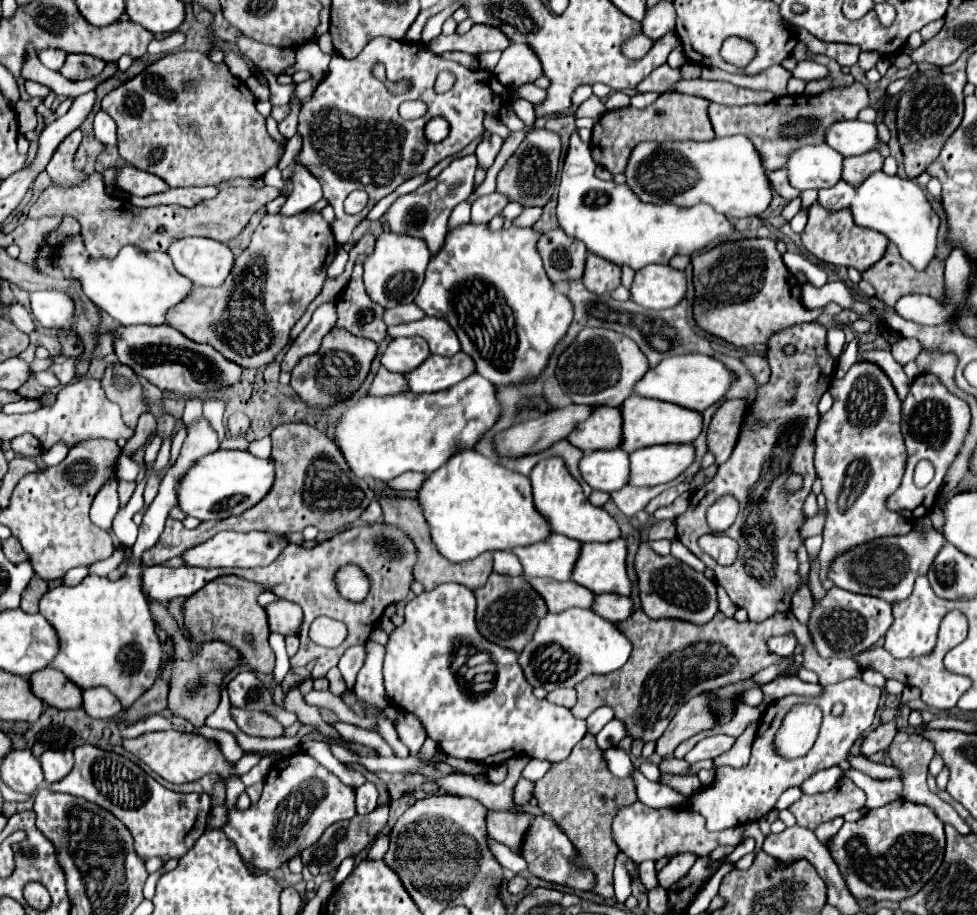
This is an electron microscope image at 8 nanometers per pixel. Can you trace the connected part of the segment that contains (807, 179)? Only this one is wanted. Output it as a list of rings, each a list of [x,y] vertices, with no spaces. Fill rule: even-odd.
[[[820,144],[820,146],[802,146],[800,150],[794,150],[790,154],[790,158],[788,158],[788,166],[786,166],[788,180],[800,192],[810,190],[810,188],[814,188],[814,190],[832,188],[840,180],[840,176],[842,176],[842,160],[844,160],[844,156],[838,154],[836,150],[832,150],[826,144]]]

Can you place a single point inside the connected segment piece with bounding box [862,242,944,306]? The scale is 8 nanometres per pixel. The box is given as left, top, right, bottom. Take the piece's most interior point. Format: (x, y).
(892, 277)

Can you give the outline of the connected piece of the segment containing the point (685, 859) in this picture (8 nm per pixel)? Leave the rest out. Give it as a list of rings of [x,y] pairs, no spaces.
[[[690,853],[674,856],[674,858],[660,870],[660,874],[658,874],[660,886],[668,890],[668,886],[672,886],[674,882],[678,882],[682,876],[685,876],[689,872],[696,859],[697,856]]]

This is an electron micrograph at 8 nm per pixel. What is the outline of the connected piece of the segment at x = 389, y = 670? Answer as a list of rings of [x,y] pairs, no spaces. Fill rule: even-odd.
[[[452,582],[440,584],[438,588],[430,592],[422,592],[420,596],[410,600],[404,610],[404,624],[398,626],[388,636],[386,656],[384,656],[384,666],[382,666],[386,696],[392,700],[394,706],[400,706],[400,710],[414,714],[426,728],[426,734],[446,754],[454,758],[474,760],[486,766],[504,762],[504,758],[514,758],[516,754],[528,754],[532,758],[540,758],[548,762],[566,760],[572,748],[584,738],[584,734],[587,734],[586,720],[574,718],[570,710],[564,706],[550,704],[548,700],[538,700],[532,694],[532,686],[526,682],[522,668],[518,666],[518,654],[512,650],[500,648],[492,642],[486,642],[476,628],[474,614],[476,614],[476,602],[472,600],[472,590],[460,584],[452,584]],[[458,642],[470,644],[480,652],[488,652],[492,662],[496,664],[496,682],[488,694],[470,696],[458,686],[456,676],[450,668],[450,652],[454,652]]]

